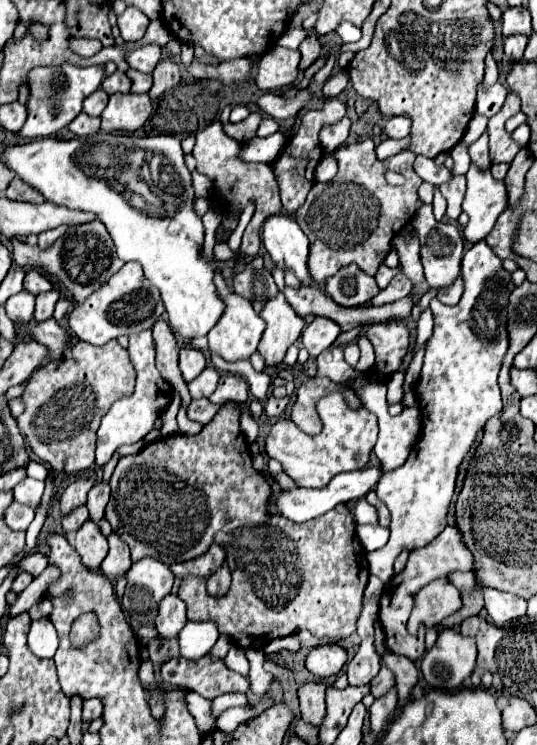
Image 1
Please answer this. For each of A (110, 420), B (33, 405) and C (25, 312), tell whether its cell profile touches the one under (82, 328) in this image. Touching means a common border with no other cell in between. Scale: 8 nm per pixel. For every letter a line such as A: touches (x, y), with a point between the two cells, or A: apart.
A: touches (139, 332)
B: touches (94, 344)
C: apart

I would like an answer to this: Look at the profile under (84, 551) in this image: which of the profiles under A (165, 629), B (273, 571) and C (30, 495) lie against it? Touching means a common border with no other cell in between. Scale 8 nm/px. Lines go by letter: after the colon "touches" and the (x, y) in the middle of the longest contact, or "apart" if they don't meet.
A: apart
B: touches (101, 531)
C: apart

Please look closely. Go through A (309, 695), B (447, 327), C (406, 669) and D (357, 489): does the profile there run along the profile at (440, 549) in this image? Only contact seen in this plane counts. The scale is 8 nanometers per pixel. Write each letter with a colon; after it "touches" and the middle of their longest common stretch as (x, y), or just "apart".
A: apart
B: touches (429, 543)
C: touches (400, 654)
D: apart

